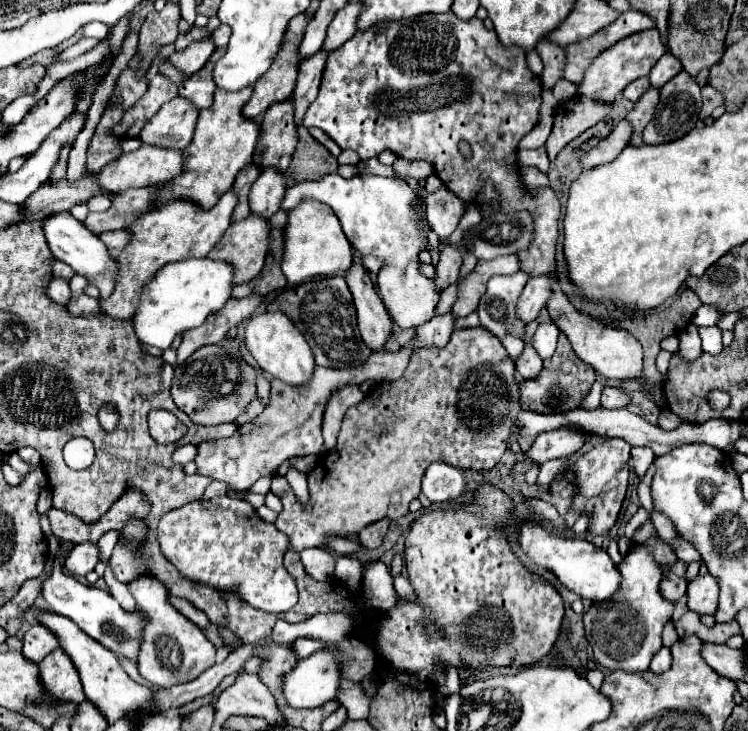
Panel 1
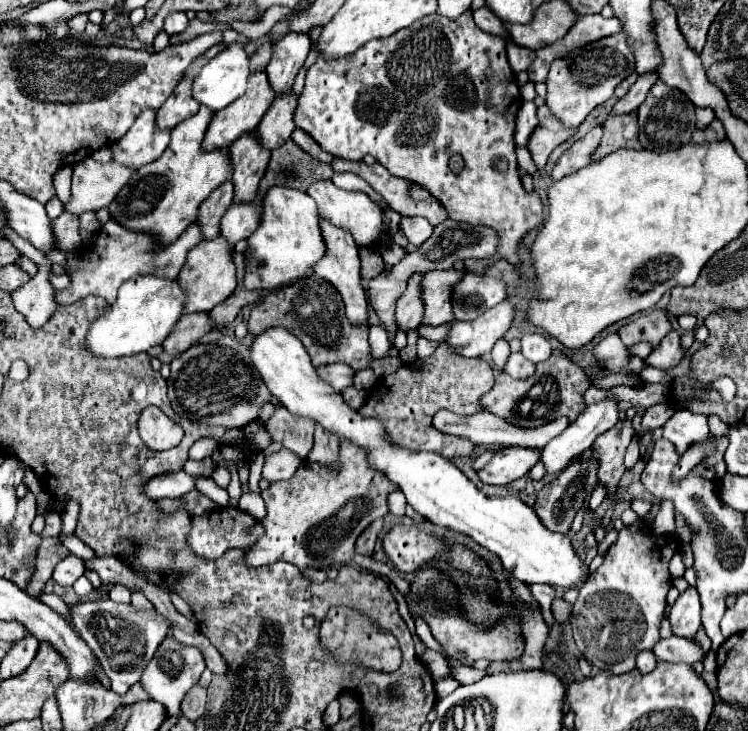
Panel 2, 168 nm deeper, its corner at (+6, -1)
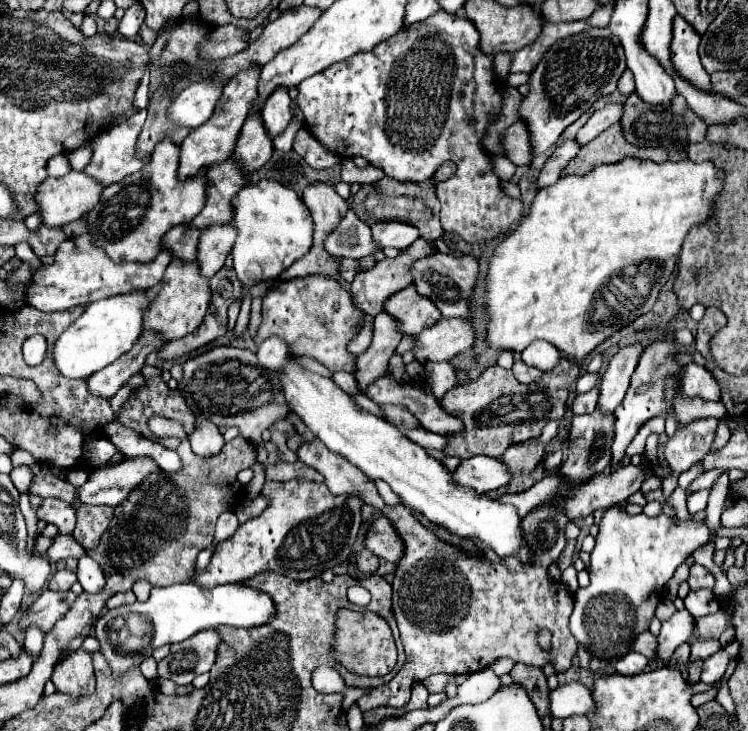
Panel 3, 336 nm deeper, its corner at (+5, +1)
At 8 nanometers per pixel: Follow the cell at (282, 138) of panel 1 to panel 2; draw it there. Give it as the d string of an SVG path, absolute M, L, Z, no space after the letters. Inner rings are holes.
M254 133L242 135L228 147L228 157L232 161L234 183L234 203L250 203L256 199L258 183L268 167L270 151L264 151L254 139Z

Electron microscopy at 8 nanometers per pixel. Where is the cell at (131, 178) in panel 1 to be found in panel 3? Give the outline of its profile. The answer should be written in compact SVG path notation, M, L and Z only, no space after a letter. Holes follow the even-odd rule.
M83 171L65 177L49 177L39 187L39 211L45 225L67 225L87 215L103 193L103 185Z

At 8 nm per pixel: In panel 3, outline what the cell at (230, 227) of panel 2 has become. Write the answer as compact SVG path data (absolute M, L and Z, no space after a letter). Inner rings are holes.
M233 223L213 225L203 231L197 253L197 261L201 265L203 275L211 277L225 265L225 259L231 253L231 245L235 245L235 239L237 239L237 227Z

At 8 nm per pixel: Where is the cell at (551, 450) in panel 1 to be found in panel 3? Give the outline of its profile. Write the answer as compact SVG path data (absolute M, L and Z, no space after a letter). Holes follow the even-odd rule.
M475 455L471 459L463 459L453 471L453 477L459 485L473 487L477 493L489 493L507 485L511 481L511 471L503 459Z

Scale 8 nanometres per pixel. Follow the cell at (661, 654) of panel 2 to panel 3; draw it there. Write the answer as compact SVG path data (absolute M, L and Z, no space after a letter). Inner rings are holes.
M641 633L641 635L635 639L635 645L633 645L633 651L639 651L639 653L645 655L651 663L657 661L657 649L659 649L657 637L651 635L651 633Z

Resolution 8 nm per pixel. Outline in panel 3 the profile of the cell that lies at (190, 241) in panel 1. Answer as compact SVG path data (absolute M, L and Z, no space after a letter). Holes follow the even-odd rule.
M85 233L63 241L63 245L59 245L55 253L55 263L41 271L35 271L33 287L27 295L27 305L51 313L65 311L75 305L89 305L111 295L129 293L131 289L149 289L161 283L171 259L171 249L161 249L151 263L115 263L101 247L93 243L93 237Z

